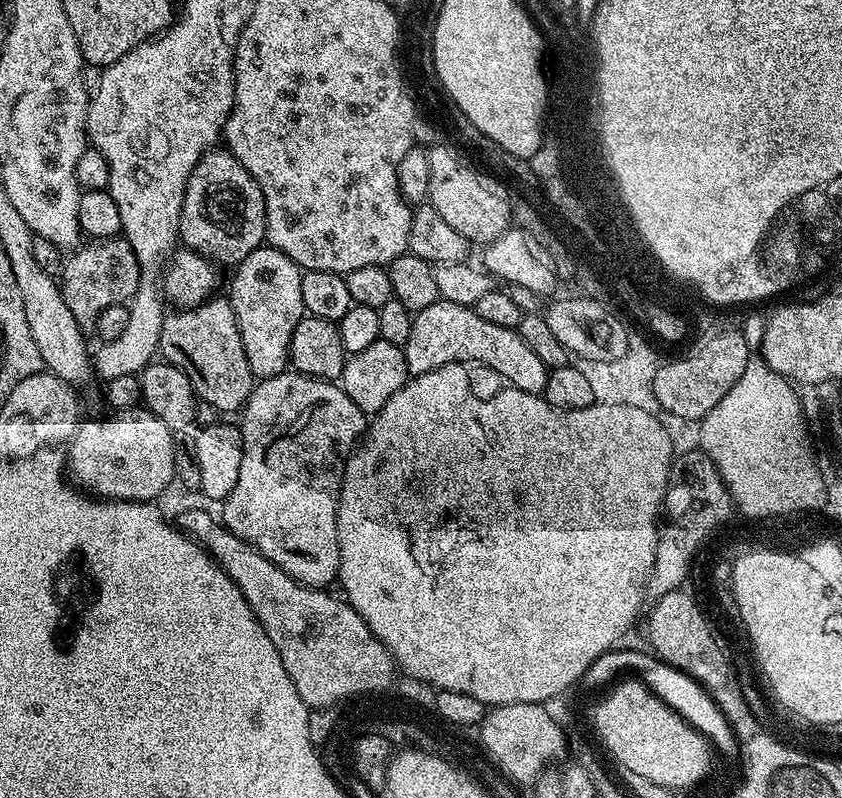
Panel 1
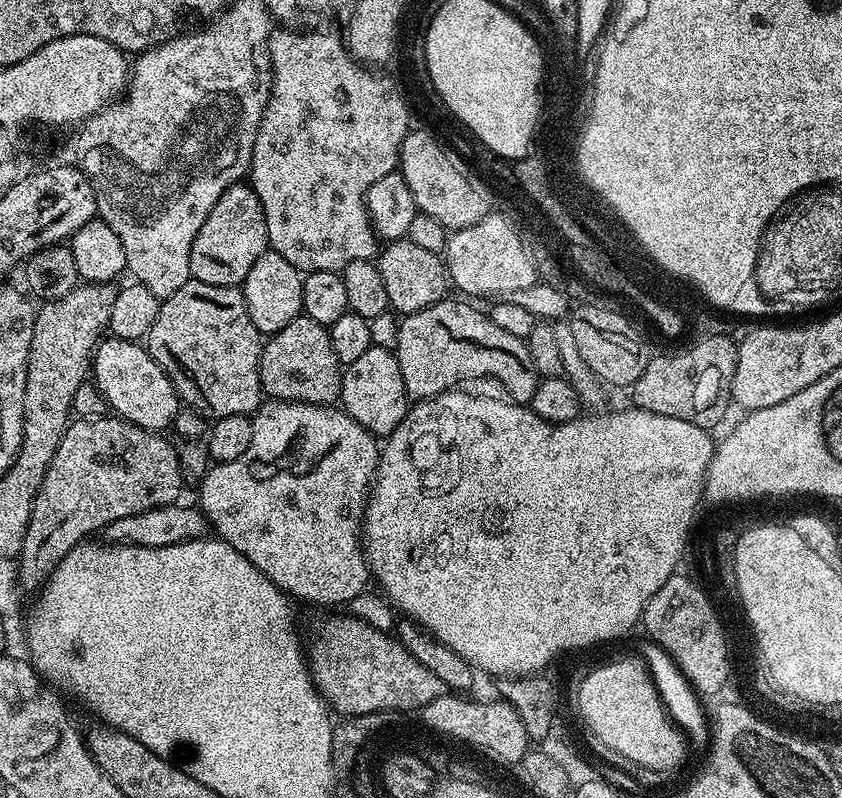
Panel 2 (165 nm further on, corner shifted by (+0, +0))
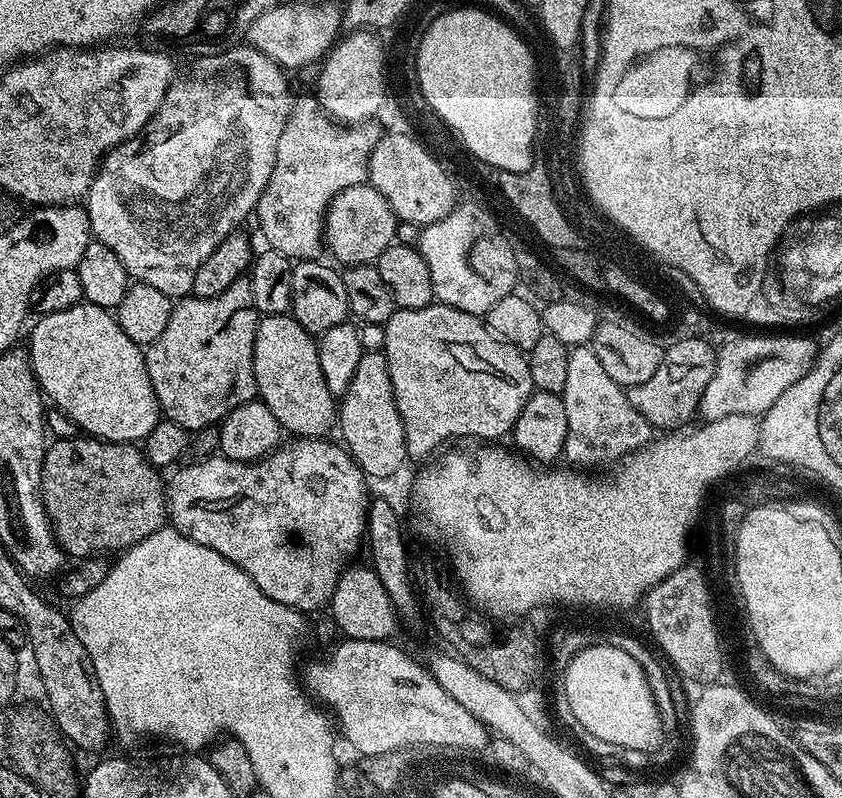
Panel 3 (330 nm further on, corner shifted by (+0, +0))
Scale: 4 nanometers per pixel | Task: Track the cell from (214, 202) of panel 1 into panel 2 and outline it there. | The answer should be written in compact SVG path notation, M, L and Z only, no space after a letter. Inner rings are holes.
M247 183L232 184L214 202L214 210L210 210L202 230L198 230L198 238L194 238L194 246L190 246L190 277L210 286L237 287L250 274L250 266L266 251L266 214L258 194Z

